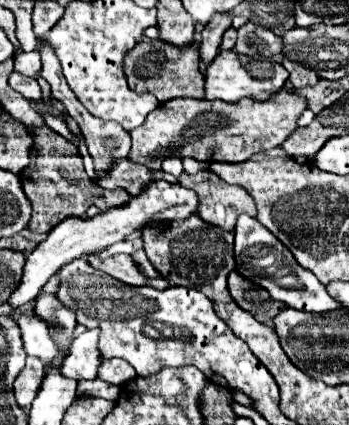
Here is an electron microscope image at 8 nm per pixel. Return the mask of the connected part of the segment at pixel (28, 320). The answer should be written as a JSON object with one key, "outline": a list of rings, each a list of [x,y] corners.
{"outline":[[[20,315],[18,325],[22,331],[24,351],[28,355],[34,355],[44,363],[50,363],[58,355],[58,345],[50,339],[46,323],[36,319],[36,315]]]}

